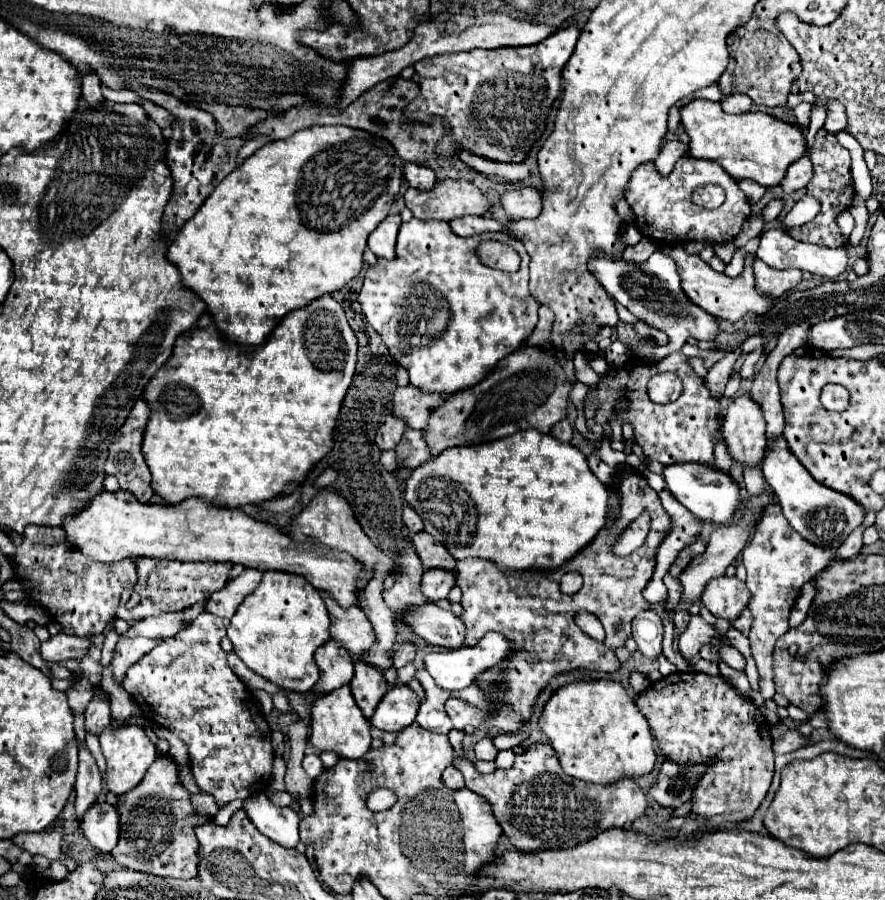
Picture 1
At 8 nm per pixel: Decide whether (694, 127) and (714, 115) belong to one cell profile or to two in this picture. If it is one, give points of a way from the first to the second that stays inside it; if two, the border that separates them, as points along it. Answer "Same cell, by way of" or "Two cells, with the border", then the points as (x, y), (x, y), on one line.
Same cell, by way of (690, 115)

